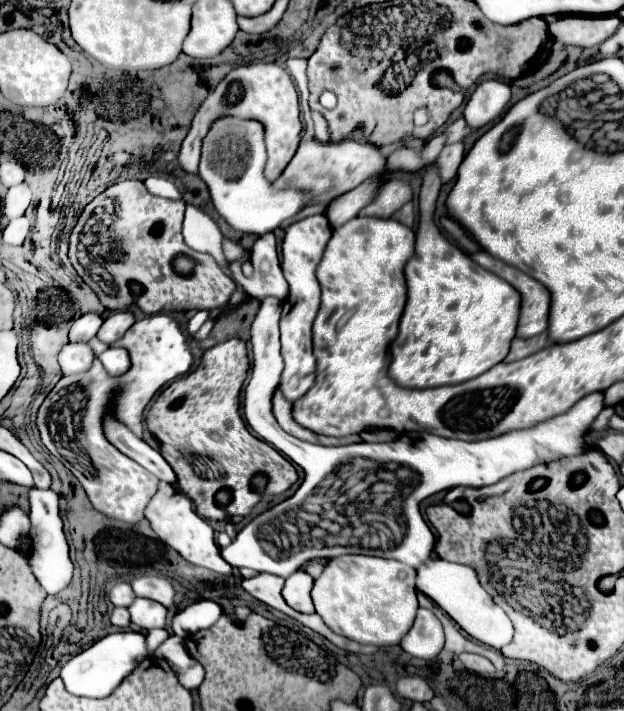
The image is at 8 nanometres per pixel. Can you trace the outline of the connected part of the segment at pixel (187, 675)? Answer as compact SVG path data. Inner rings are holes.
M172 635L168 637L154 653L158 659L166 659L172 669L176 669L176 675L178 675L178 681L186 687L186 689L198 689L200 687L200 681L204 679L204 667L188 653L186 645L184 645L184 639Z

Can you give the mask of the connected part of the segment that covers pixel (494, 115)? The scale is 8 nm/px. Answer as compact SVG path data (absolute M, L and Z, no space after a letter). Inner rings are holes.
M500 79L482 81L464 109L466 125L476 129L500 119L510 101L510 85Z

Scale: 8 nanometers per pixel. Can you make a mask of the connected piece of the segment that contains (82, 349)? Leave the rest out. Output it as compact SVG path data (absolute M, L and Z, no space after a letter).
M68 343L60 351L60 365L64 375L72 375L76 371L84 371L92 365L94 353L86 343Z

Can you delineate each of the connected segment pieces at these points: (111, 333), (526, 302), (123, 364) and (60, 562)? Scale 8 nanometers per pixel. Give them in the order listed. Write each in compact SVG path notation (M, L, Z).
M116 311L100 327L98 339L104 341L106 345L110 345L110 343L118 341L134 325L134 321L136 321L136 317L130 311Z
M478 251L472 259L494 275L510 281L522 295L522 309L518 321L518 337L534 337L548 329L548 311L550 311L550 291L530 275L520 269L488 255L486 251Z
M108 347L102 355L98 355L108 375L124 375L130 369L130 357L126 349L120 347Z
M30 489L30 517L32 517L32 549L29 555L29 563L34 567L34 575L40 581L40 585L46 589L48 595L56 595L62 589L66 589L74 575L74 565L68 557L68 543L64 533L64 521L60 515L60 495L52 489Z

